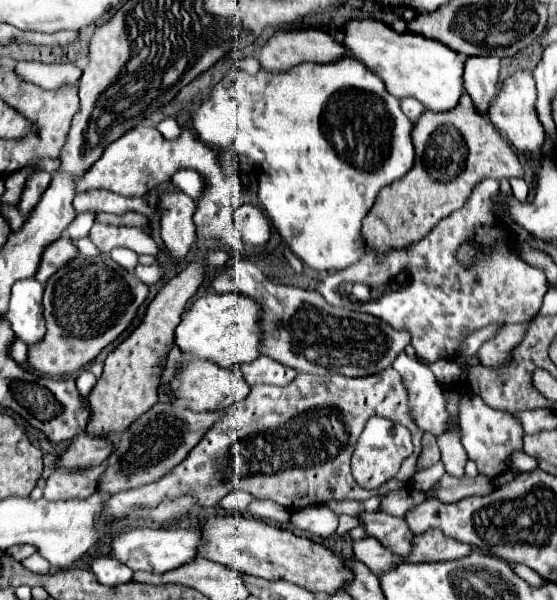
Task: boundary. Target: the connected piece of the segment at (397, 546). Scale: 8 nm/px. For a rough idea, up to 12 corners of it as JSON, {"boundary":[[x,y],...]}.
{"boundary":[[365,511],[359,521],[371,537],[401,557],[413,553],[405,519]]}

